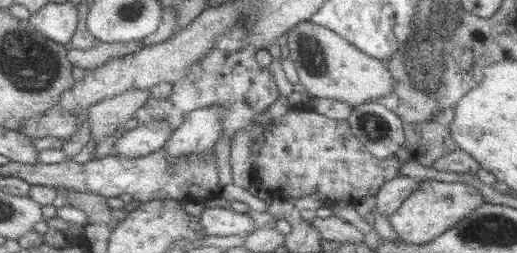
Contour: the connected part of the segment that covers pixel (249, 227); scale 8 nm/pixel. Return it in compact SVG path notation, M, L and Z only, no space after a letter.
M206 207L199 216L206 229L206 235L244 236L257 229L253 228L253 219L248 214L239 213L231 207Z

